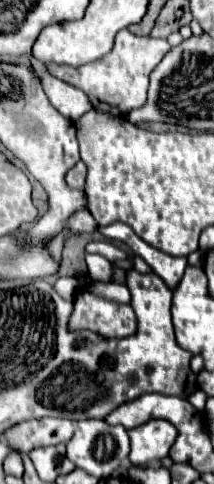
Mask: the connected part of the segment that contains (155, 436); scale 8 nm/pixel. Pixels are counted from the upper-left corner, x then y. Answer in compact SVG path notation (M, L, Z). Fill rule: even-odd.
M150 420L134 430L128 430L128 436L132 446L128 460L142 466L168 456L168 450L176 440L176 428L166 420Z

